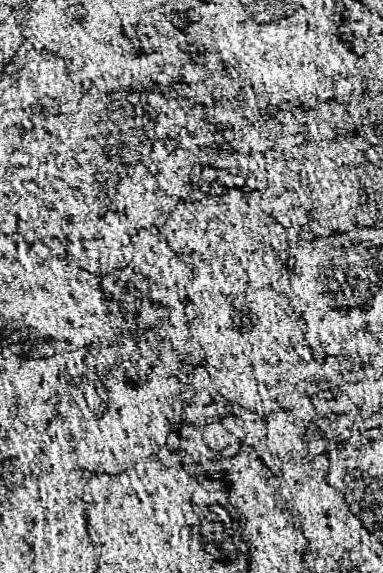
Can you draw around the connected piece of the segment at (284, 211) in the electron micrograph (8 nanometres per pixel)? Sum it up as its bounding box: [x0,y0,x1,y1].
[270,197,294,227]

